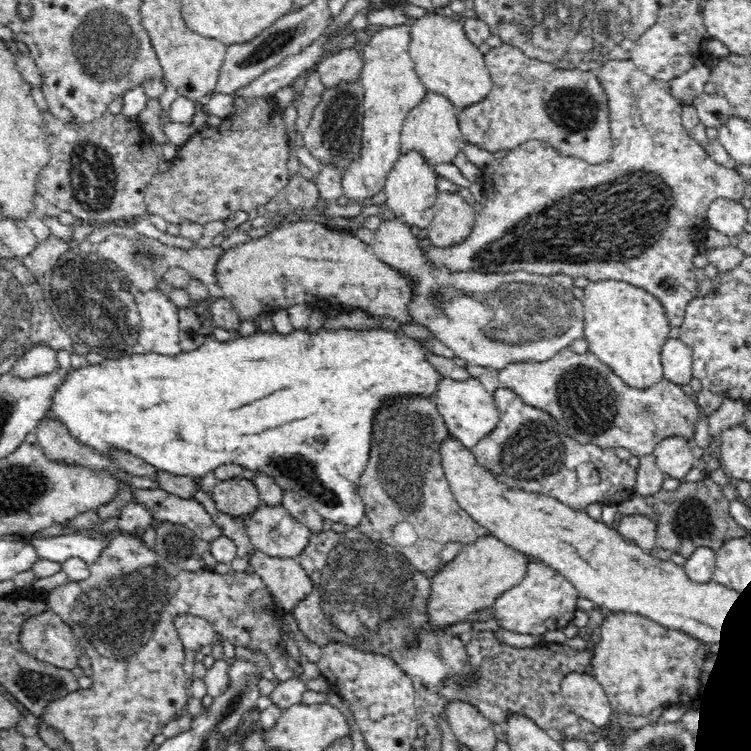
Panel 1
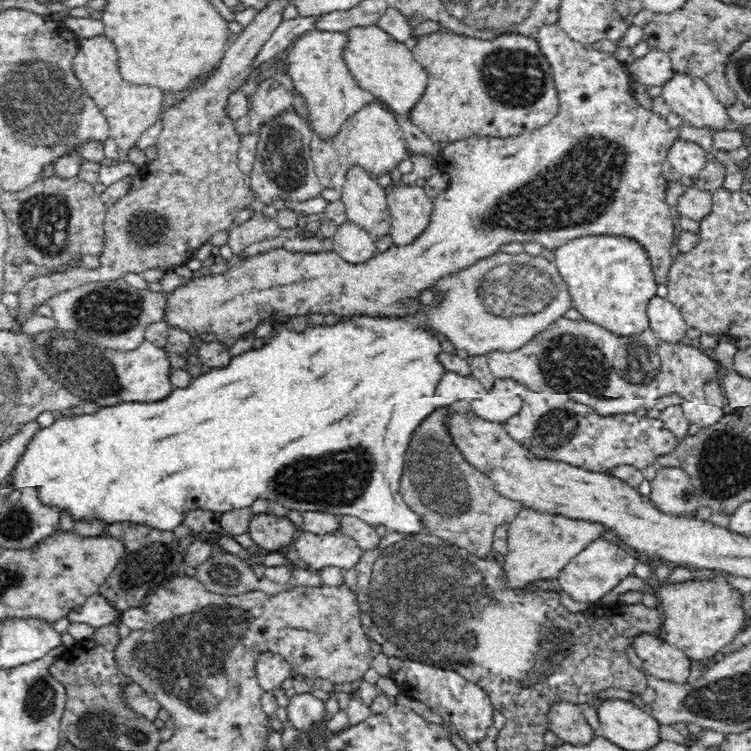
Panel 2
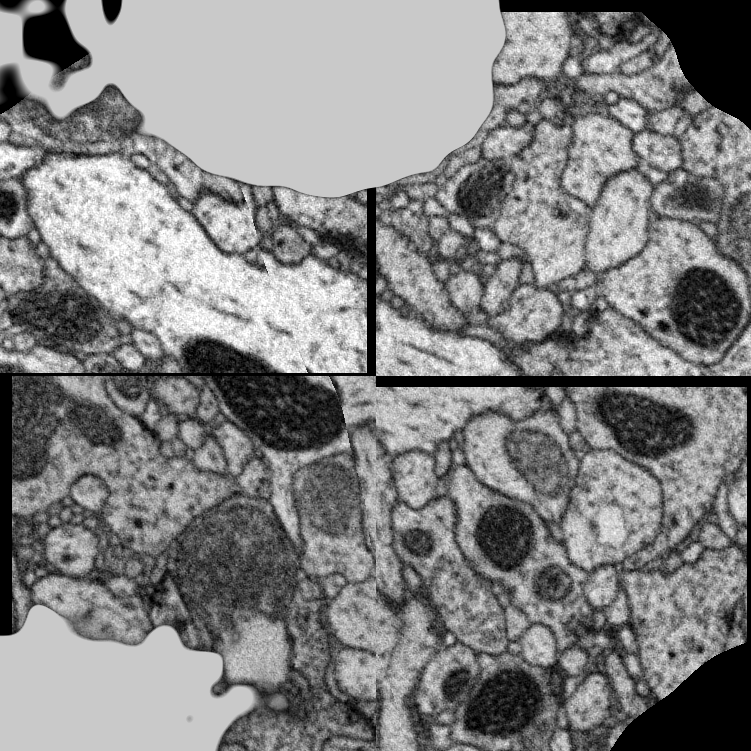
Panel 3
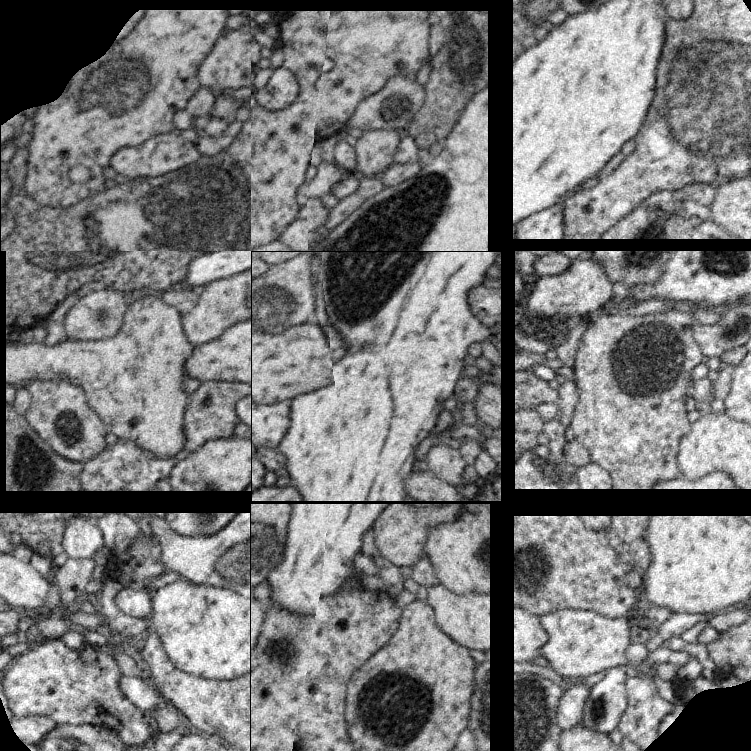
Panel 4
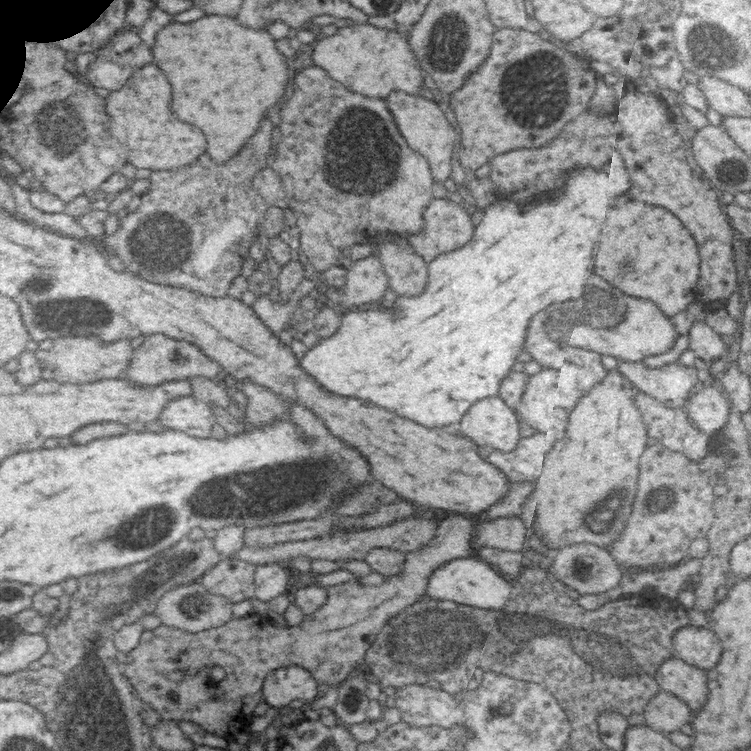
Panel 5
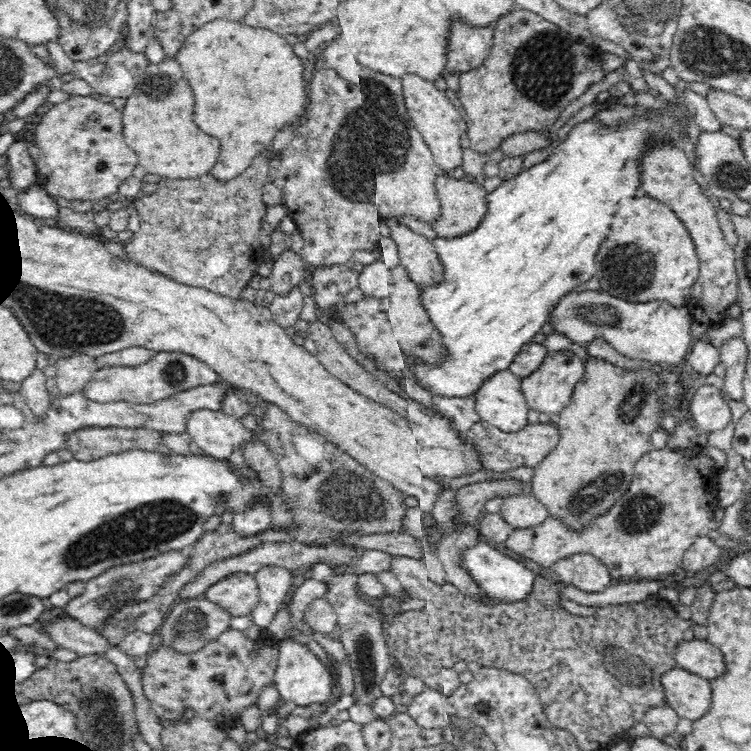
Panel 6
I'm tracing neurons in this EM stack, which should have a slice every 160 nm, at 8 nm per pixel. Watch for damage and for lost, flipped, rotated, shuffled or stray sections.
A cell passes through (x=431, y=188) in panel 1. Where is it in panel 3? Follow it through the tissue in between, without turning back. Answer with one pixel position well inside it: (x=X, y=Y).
(x=498, y=288)

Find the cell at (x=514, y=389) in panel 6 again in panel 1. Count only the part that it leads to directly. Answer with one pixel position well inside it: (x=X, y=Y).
(x=471, y=413)

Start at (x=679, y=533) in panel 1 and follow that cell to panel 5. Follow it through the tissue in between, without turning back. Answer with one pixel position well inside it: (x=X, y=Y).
(x=746, y=478)

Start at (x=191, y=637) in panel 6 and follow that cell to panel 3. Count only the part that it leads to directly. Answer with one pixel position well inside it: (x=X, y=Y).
(x=126, y=383)

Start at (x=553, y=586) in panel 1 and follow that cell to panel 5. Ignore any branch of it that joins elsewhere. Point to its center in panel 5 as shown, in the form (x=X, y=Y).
(x=590, y=570)

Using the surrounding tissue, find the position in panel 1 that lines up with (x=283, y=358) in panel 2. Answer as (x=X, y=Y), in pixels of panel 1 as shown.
(x=302, y=342)

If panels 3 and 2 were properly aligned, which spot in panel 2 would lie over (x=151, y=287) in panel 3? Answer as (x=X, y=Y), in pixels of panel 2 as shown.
(x=177, y=483)

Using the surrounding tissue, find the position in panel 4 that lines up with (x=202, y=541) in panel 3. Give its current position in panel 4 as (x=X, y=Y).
(x=240, y=191)

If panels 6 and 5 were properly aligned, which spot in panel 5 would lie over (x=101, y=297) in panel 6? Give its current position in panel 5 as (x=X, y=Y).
(x=95, y=296)

